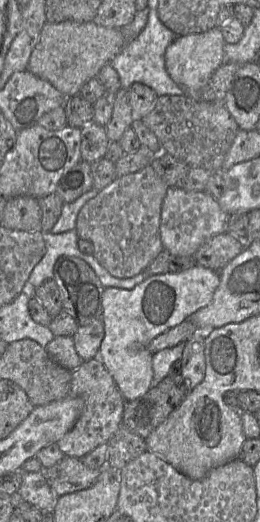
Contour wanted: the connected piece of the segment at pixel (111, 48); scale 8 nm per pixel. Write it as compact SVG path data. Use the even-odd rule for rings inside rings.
M93 21L78 23L46 22L39 40L31 52L26 70L51 83L66 97L79 94L81 87L95 78L100 69L109 63L127 44L118 28L100 26Z

